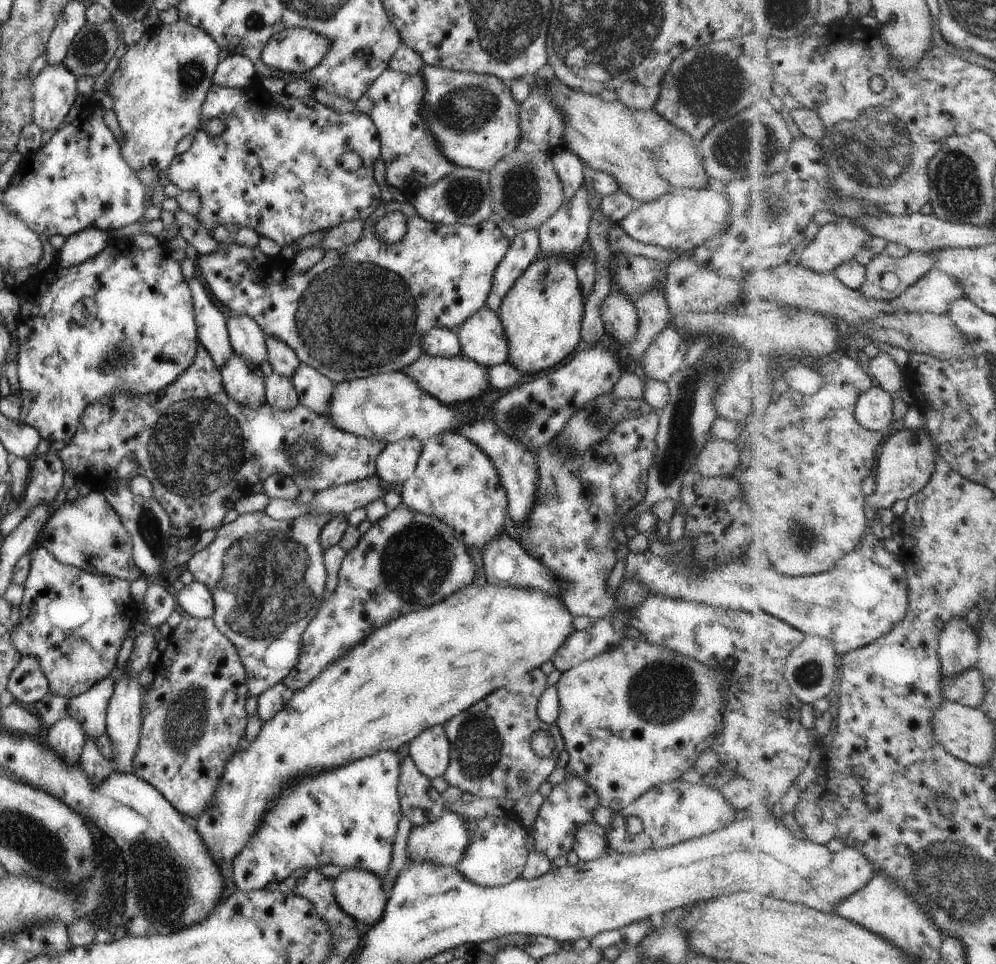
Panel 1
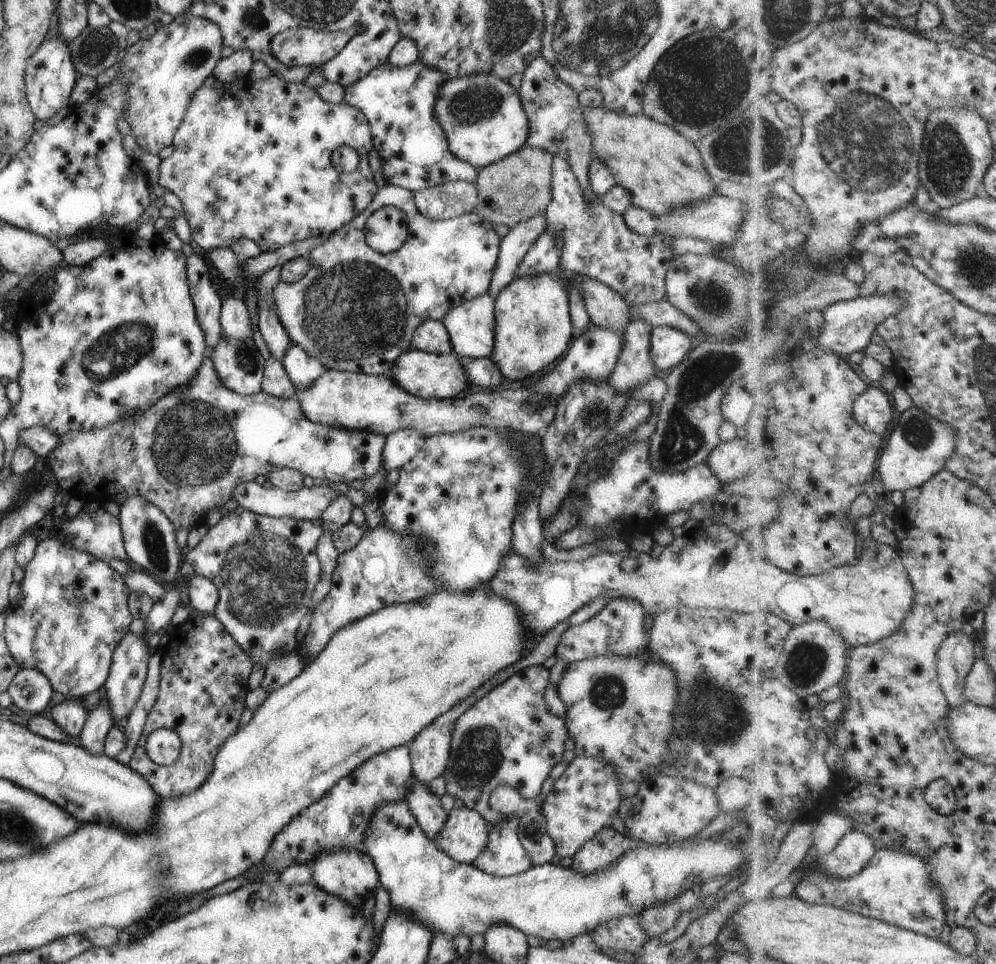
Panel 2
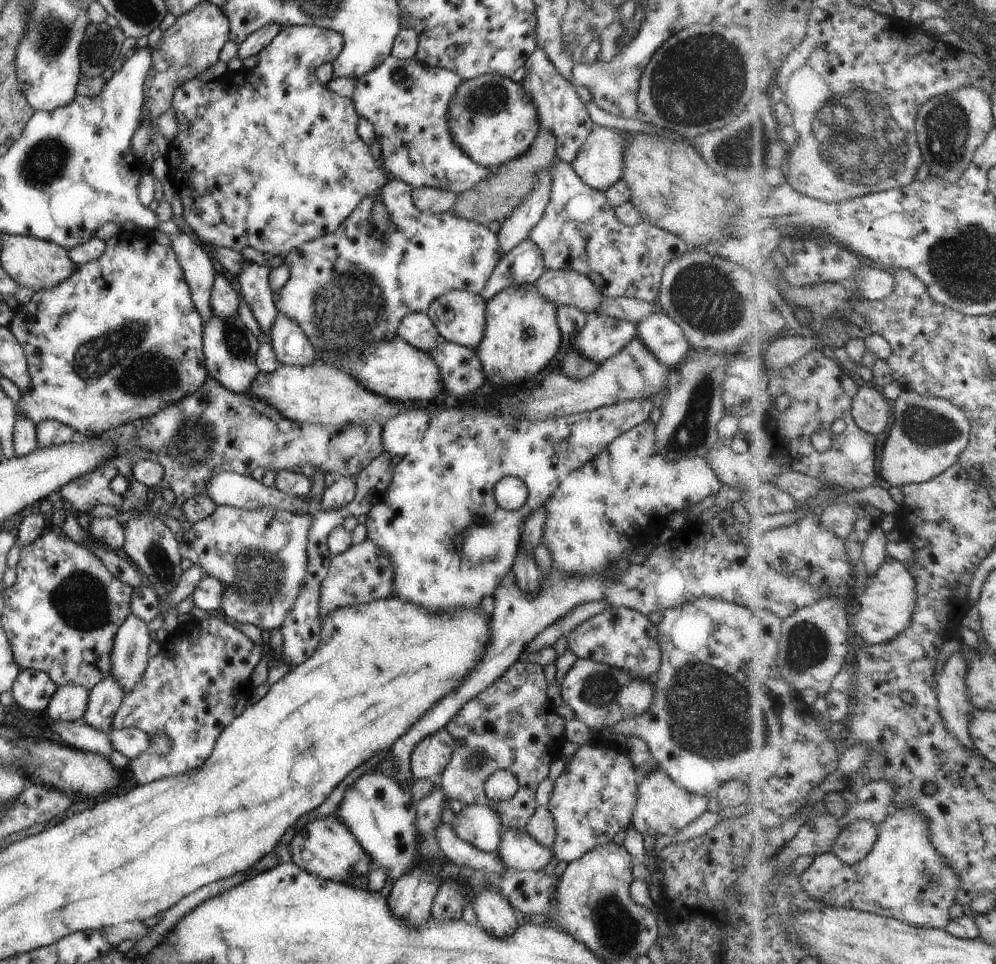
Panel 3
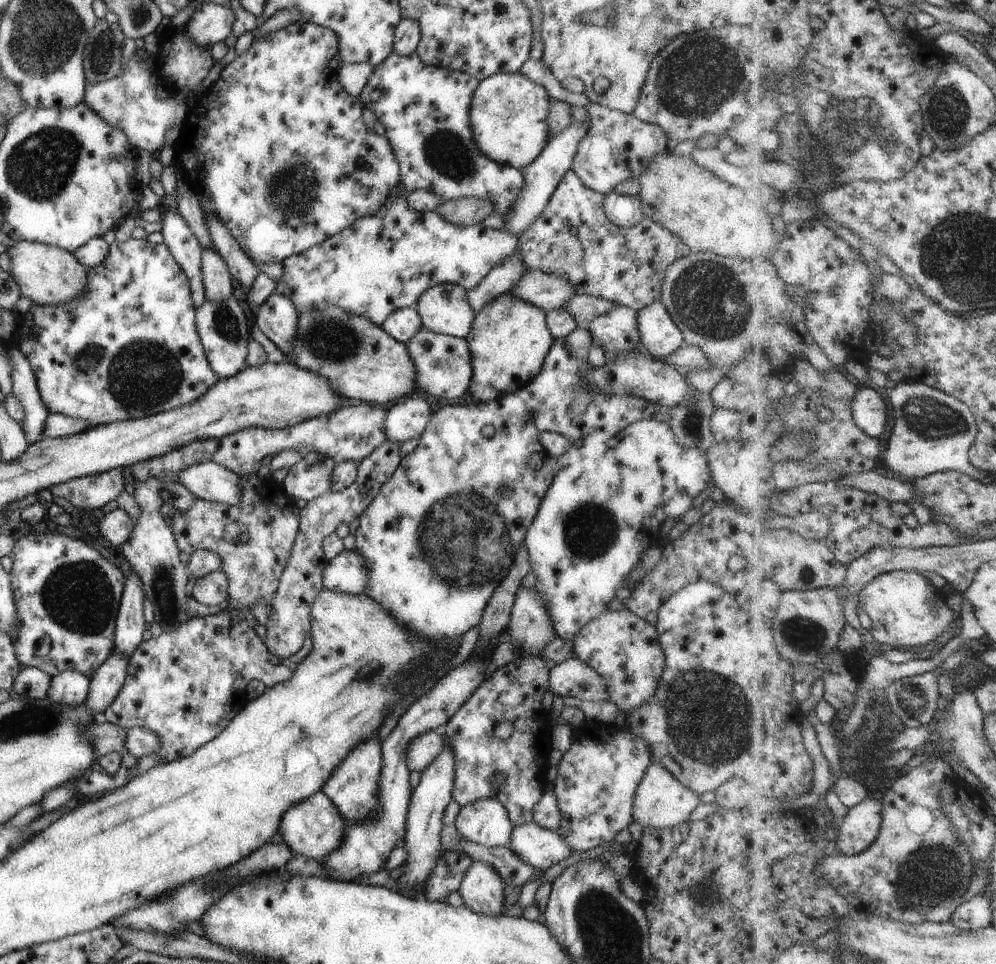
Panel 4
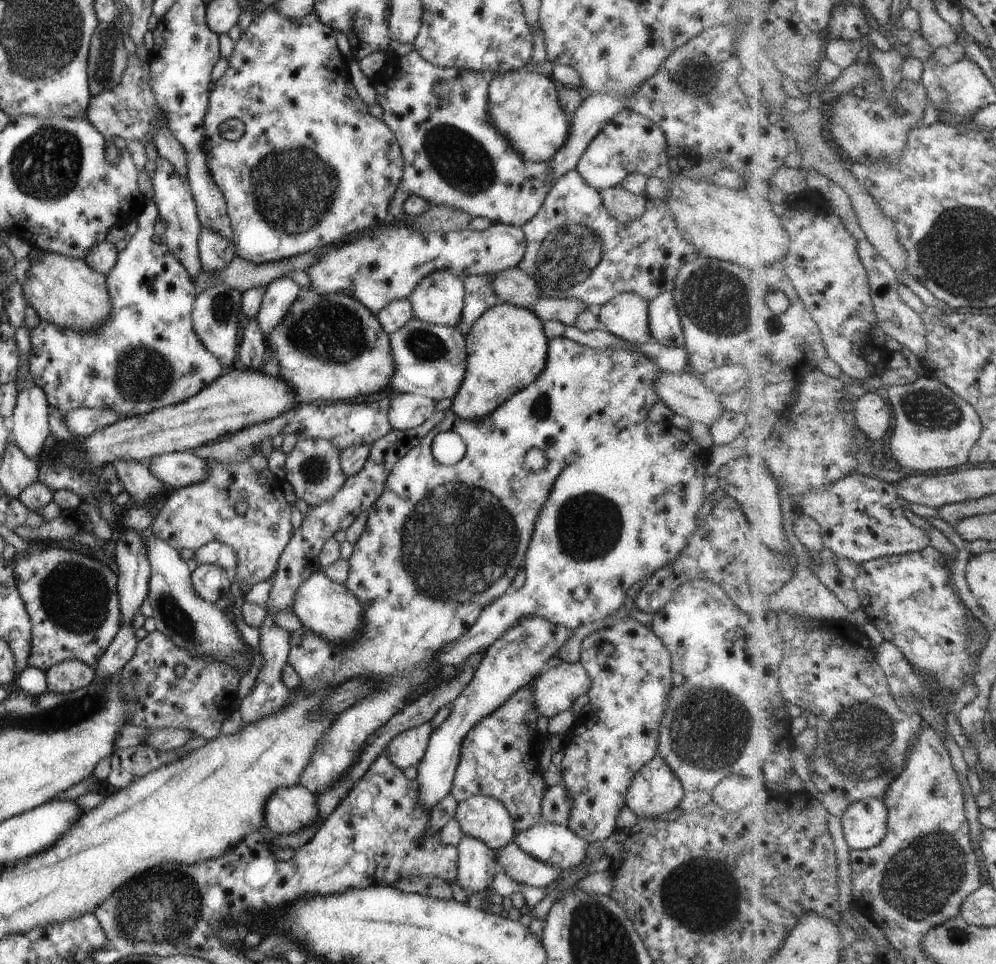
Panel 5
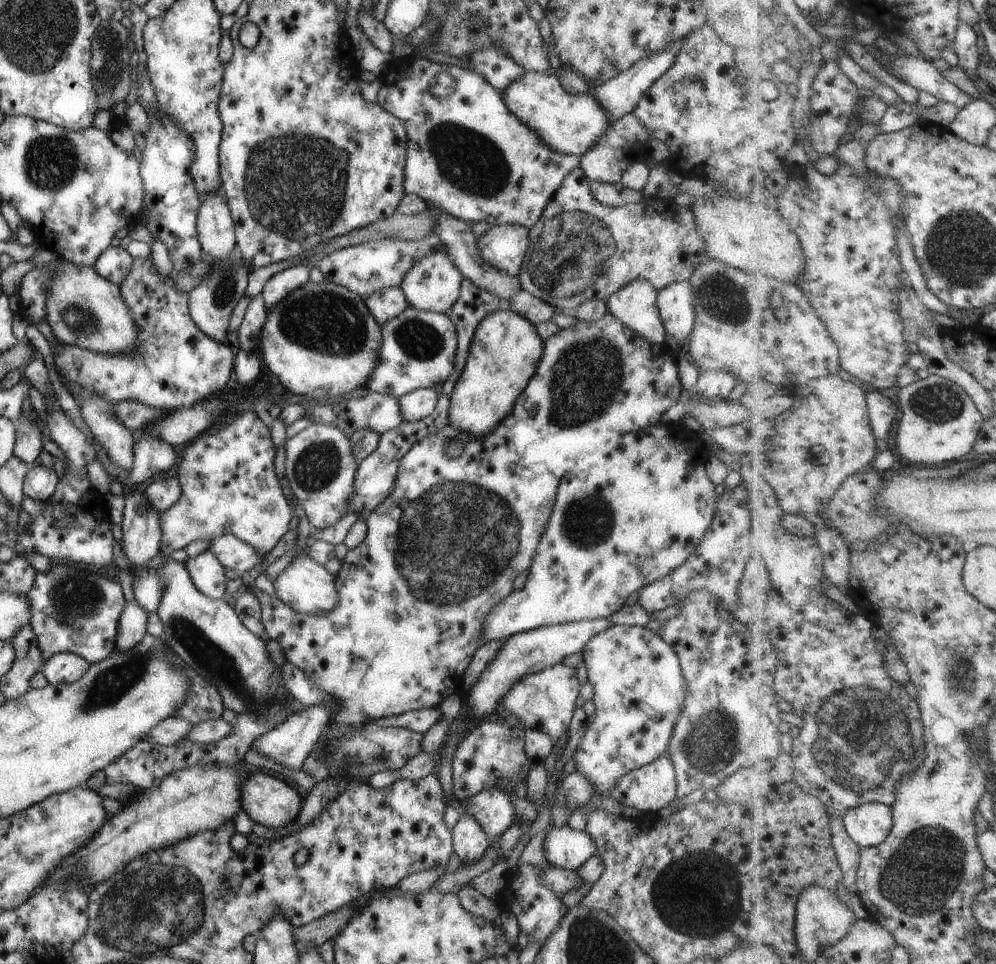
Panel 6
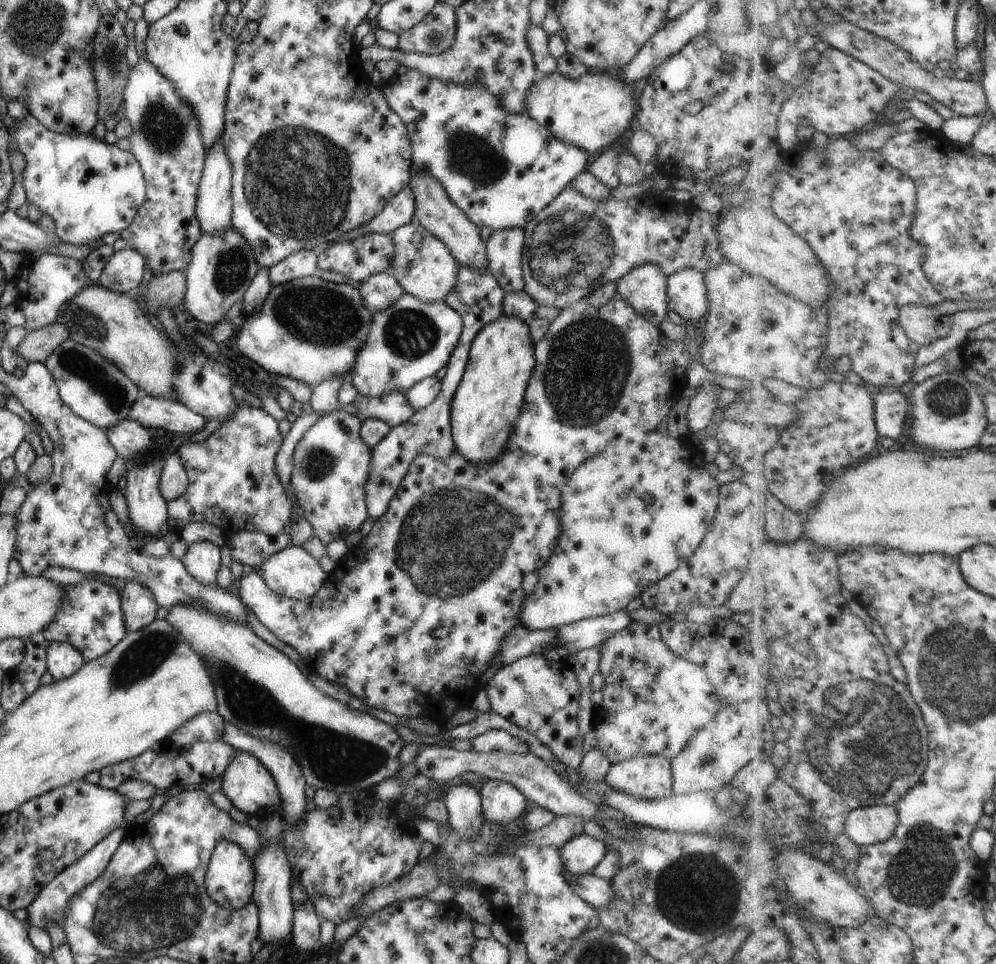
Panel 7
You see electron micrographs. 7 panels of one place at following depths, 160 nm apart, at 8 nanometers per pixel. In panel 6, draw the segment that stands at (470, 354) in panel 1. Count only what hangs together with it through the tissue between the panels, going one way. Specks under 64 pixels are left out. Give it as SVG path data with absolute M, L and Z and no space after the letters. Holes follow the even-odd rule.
M434 251L416 263L406 272L400 284L409 306L420 311L449 314L460 293L462 274L449 260L445 252Z

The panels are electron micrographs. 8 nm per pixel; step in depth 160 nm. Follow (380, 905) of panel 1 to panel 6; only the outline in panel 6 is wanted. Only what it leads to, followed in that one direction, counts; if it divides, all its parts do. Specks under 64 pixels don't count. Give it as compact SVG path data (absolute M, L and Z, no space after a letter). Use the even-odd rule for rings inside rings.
M247 772L240 787L240 805L253 822L277 829L293 822L302 798L289 784L263 772Z

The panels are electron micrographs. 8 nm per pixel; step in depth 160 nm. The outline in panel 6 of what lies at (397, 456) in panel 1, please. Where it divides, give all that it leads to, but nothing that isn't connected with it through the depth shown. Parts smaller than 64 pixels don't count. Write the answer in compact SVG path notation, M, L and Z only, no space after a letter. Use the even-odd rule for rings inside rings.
M420 388L405 393L398 398L400 418L410 423L425 418L433 412L437 397L433 388Z

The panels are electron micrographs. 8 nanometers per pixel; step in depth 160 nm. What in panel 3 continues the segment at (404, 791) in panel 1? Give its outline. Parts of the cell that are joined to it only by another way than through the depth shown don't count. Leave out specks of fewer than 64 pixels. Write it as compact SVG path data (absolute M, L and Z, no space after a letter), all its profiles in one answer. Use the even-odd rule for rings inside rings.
M439 823L434 835L435 840L438 840L440 851L447 861L485 872L500 873L505 870L495 852L486 853L472 847L468 842L463 842L457 838L450 824Z

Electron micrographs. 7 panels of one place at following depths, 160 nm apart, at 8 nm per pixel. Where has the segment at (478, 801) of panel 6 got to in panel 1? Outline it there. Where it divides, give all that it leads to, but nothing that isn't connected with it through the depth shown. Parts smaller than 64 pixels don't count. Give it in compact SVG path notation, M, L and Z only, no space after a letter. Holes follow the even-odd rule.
M445 810L434 821L411 826L405 856L412 863L433 863L454 867L463 856L469 840L465 818Z

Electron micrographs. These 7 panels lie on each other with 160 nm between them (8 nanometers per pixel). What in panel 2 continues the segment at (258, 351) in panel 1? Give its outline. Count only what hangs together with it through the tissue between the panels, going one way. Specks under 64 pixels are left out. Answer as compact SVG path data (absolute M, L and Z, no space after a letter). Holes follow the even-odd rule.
M225 296L221 301L219 322L223 336L235 340L251 339L251 322L249 312L243 300Z

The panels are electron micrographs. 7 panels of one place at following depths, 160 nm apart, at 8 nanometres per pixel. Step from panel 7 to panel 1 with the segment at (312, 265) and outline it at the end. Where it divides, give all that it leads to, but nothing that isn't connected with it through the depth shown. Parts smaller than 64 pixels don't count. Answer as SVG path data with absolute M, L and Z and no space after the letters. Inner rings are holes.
M300 363L289 379L297 393L298 404L323 415L328 407L334 384L314 368Z

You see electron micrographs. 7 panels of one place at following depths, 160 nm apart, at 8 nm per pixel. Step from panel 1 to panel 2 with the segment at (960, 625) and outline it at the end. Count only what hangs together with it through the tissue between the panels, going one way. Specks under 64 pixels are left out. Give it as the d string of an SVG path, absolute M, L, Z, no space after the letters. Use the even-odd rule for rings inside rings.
M963 631L947 635L938 650L938 675L952 707L967 702L962 690L975 661L975 642L971 636Z

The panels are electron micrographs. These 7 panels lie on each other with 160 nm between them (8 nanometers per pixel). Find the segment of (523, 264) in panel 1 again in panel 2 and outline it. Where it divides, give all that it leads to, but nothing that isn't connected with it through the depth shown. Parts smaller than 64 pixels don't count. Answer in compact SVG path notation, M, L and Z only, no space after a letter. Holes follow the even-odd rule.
M538 213L513 225L507 234L500 239L496 263L486 290L492 299L495 299L498 292L516 277L519 261L545 228L545 217L543 213Z

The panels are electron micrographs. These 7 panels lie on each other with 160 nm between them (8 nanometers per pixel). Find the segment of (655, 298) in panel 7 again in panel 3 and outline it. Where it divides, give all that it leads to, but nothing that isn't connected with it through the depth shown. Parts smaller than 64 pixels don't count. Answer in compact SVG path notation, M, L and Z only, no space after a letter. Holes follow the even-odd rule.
M607 315L590 316L571 338L569 348L599 364L636 336L635 327L633 323Z

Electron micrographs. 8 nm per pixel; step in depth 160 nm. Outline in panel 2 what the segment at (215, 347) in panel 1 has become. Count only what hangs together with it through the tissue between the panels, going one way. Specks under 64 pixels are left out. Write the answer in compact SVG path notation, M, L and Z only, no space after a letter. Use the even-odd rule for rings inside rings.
M193 253L186 258L186 279L196 312L198 325L204 334L207 350L212 349L223 336L219 322L221 298L209 276L206 257Z

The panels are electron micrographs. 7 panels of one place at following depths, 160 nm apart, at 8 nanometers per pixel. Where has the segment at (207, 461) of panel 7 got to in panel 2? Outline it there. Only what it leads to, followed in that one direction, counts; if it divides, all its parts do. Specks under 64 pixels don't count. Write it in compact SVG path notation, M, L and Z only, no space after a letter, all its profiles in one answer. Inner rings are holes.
M236 506L222 516L217 524L208 527L196 546L183 551L183 562L190 564L195 575L210 580L218 590L213 615L223 624L239 648L249 655L252 666L259 664L264 668L271 659L271 652L277 648L277 644L261 646L263 636L267 636L269 642L287 640L287 646L293 646L293 638L285 638L287 634L283 632L287 630L287 626L293 626L293 632L298 630L297 622L311 611L311 595L322 570L315 549L323 531L318 519L304 521L287 517L268 517Z

